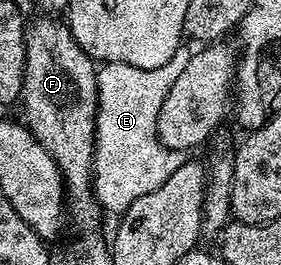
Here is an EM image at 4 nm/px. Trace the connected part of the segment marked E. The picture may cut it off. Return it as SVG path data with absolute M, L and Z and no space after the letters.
M180 44L164 66L152 70L124 62L105 62L98 67L99 115L95 117L93 189L95 201L104 211L122 215L137 196L161 188L185 161L184 151L171 150L159 139L157 116L161 104L165 104L165 96L169 96L169 88L173 88L173 80L181 76L192 53L190 45Z

